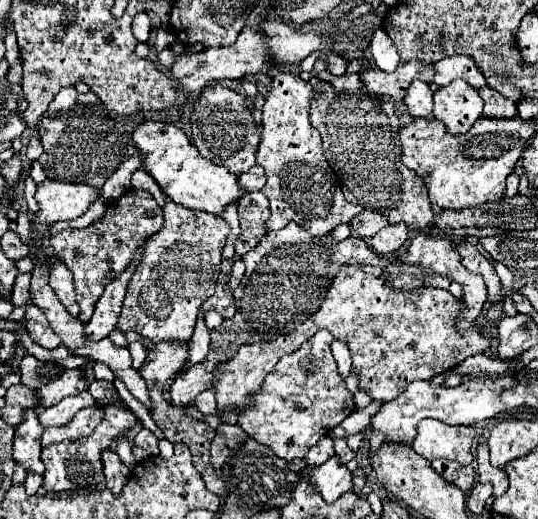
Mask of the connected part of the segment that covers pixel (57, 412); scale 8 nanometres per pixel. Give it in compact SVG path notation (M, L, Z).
M82 391L82 393L74 395L74 397L66 397L66 399L64 399L62 403L58 403L58 405L46 409L46 413L40 415L40 421L42 421L44 428L50 427L50 425L54 425L54 427L56 427L56 425L64 425L64 423L68 423L80 409L90 407L90 405L94 405L94 403L96 403L96 399L90 395L90 391Z

